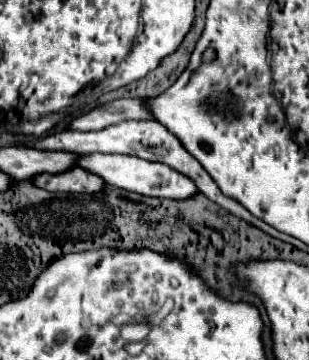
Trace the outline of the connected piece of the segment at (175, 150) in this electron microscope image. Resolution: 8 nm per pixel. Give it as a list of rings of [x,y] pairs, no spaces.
[[[123,121],[119,125],[111,125],[107,129],[101,129],[101,131],[89,131],[89,133],[83,133],[83,131],[63,131],[63,133],[53,133],[53,135],[47,135],[43,139],[37,139],[37,143],[33,143],[31,147],[35,149],[49,149],[49,151],[73,151],[73,153],[125,153],[125,155],[137,155],[141,159],[147,159],[147,161],[159,161],[159,163],[165,163],[173,169],[177,169],[179,173],[191,177],[195,181],[195,185],[199,187],[199,191],[209,197],[211,201],[215,201],[217,205],[221,205],[223,209],[227,209],[229,213],[233,213],[235,217],[241,217],[243,221],[249,221],[251,225],[255,225],[257,229],[277,237],[277,239],[283,239],[283,241],[293,241],[293,237],[269,227],[265,221],[253,217],[245,207],[241,207],[235,199],[229,199],[227,195],[223,195],[217,187],[217,183],[213,181],[213,177],[203,169],[203,165],[181,145],[181,141],[165,127],[161,125],[159,121]]]

